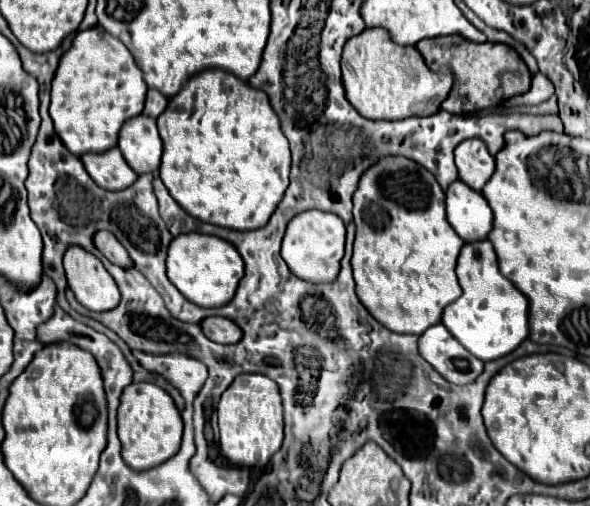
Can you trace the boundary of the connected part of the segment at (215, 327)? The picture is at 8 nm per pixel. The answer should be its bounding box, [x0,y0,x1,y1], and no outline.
[200,316,242,344]

